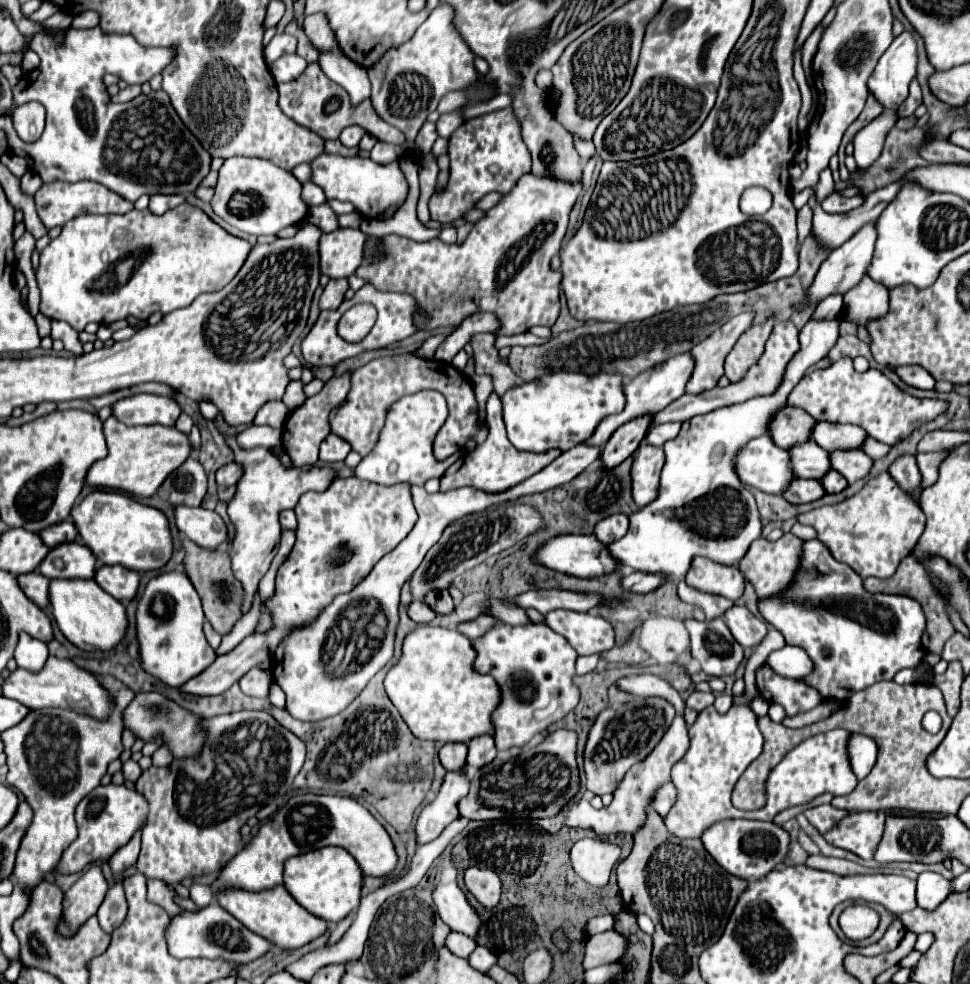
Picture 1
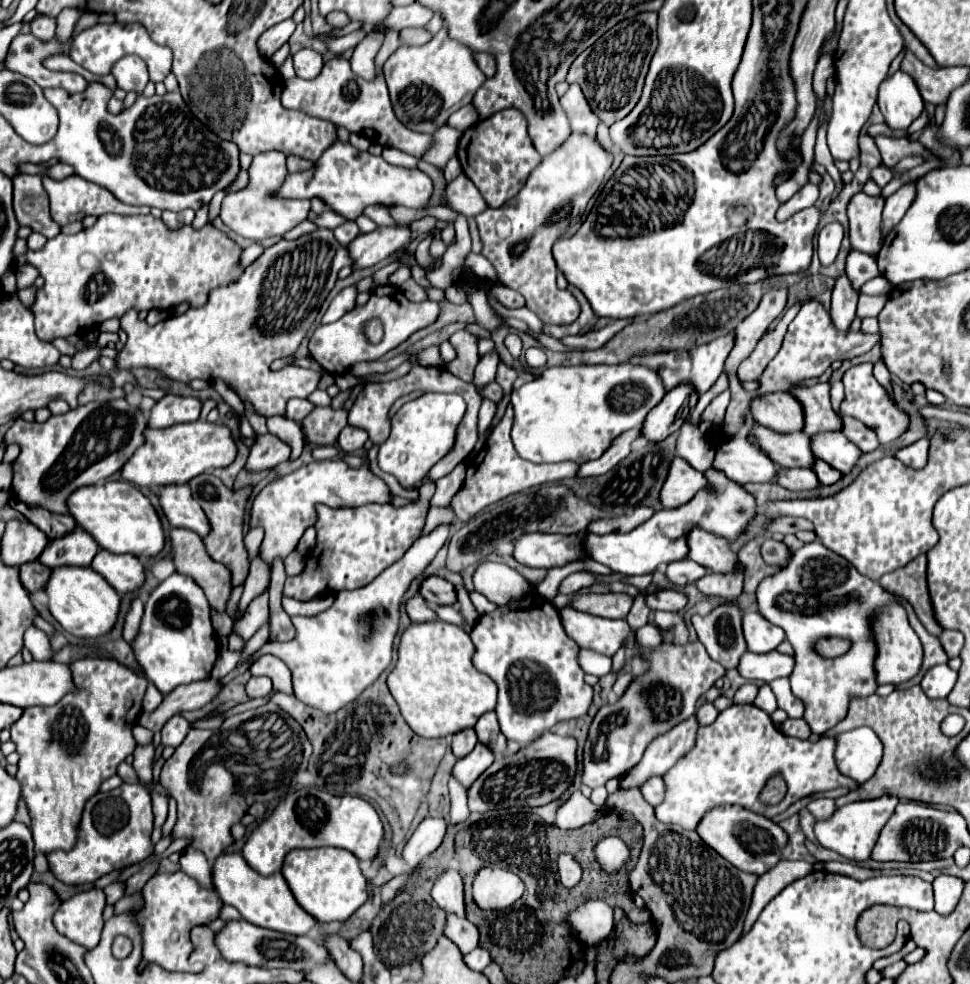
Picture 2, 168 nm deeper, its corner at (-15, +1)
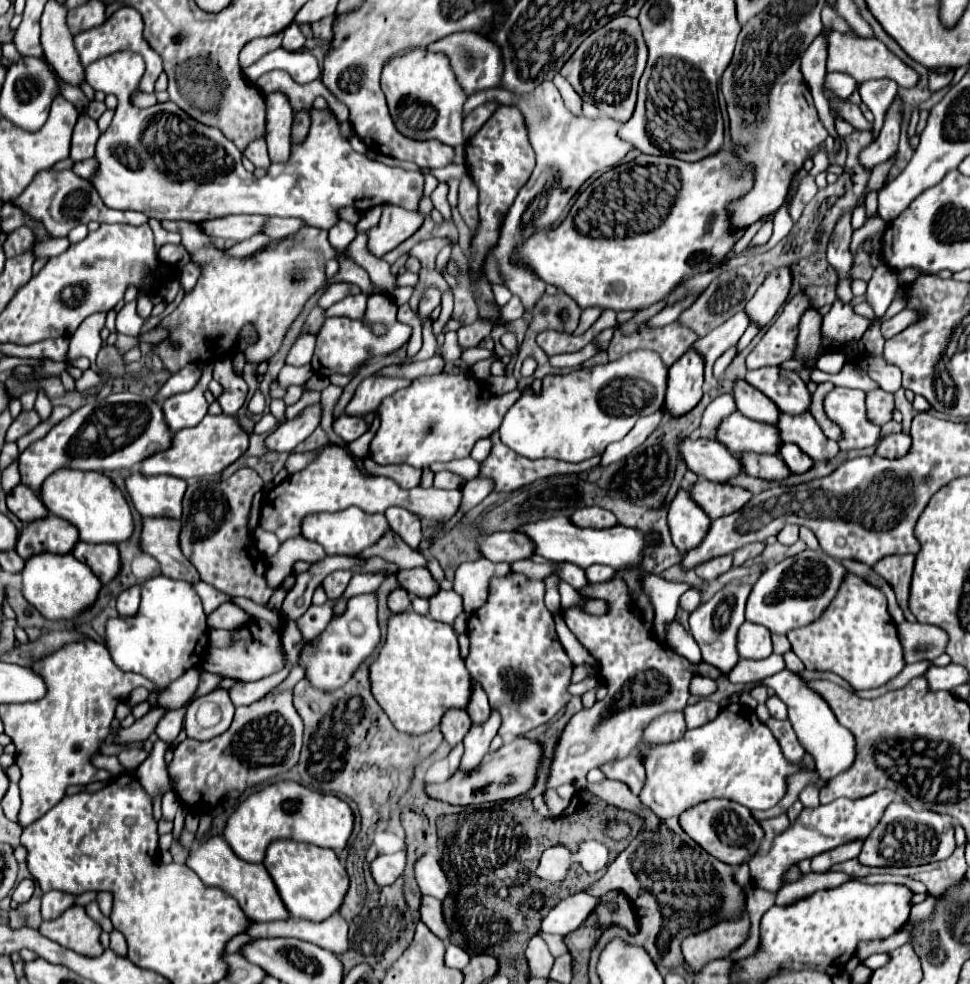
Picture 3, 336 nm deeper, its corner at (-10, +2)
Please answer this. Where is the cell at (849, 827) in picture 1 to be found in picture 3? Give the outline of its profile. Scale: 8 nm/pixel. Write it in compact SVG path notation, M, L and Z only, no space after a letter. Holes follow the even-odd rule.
M877 790L875 794L871 794L867 798L859 798L859 800L839 798L825 806L803 808L803 812L797 816L797 820L787 830L783 830L779 836L775 836L775 840L767 852L759 850L751 858L753 886L767 890L767 892L777 892L785 884L785 874L791 866L799 864L805 858L813 858L821 852L837 848L841 844L853 842L857 838L867 838L867 834L877 826L885 808L889 806L889 802L893 798L895 798L895 794L891 790Z

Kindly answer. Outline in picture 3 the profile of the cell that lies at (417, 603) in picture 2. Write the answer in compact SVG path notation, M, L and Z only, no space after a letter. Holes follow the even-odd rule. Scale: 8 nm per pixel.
M395 588L395 590L391 590L389 592L389 596L387 596L387 606L389 606L389 610L391 612L405 612L405 610L409 610L409 606L411 606L411 598L409 598L409 594L407 594L407 590L403 590L403 588Z

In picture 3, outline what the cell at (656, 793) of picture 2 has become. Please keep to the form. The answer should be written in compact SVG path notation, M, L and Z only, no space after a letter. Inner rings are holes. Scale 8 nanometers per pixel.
M629 754L625 758L601 764L599 770L609 778L609 780L619 780L625 782L633 794L639 794L643 788L643 780L645 780L645 770L639 762L639 758L635 758L635 754Z

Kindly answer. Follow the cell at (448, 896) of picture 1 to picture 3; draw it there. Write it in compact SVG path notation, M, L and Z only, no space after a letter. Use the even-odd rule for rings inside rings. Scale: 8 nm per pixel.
M423 854L415 862L415 880L419 884L421 894L445 900L451 890L451 882L443 872L439 860L433 854Z

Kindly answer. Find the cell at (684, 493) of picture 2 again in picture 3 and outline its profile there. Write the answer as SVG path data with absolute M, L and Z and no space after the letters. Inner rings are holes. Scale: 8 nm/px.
M697 482L691 488L693 500L707 512L711 520L733 514L735 510L741 510L749 500L751 492L741 488L741 486L731 486L731 484L715 484L715 482Z

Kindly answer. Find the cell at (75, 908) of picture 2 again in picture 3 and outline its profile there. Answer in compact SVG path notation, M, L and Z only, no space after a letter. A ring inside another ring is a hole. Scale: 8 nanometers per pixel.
M71 906L69 910L65 910L59 918L51 920L51 922L43 922L39 926L39 932L61 944L63 948L69 948L81 956L101 956L103 954L103 946L99 942L99 934L101 928L97 922L93 922L85 908L81 906Z

